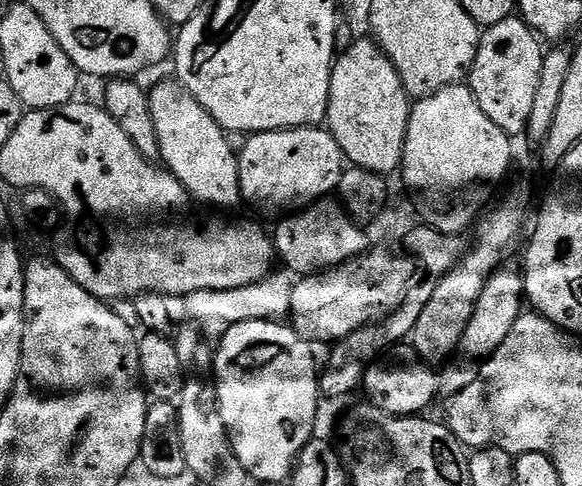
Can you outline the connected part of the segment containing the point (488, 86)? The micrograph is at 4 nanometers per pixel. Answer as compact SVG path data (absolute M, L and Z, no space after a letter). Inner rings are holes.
M510 17L495 25L484 28L481 32L481 44L473 66L469 68L467 85L472 89L475 101L479 101L479 109L503 129L511 137L526 134L527 121L531 117L531 109L535 106L535 92L539 90L539 72L543 69L545 51L541 47L539 35L525 23L521 17Z

